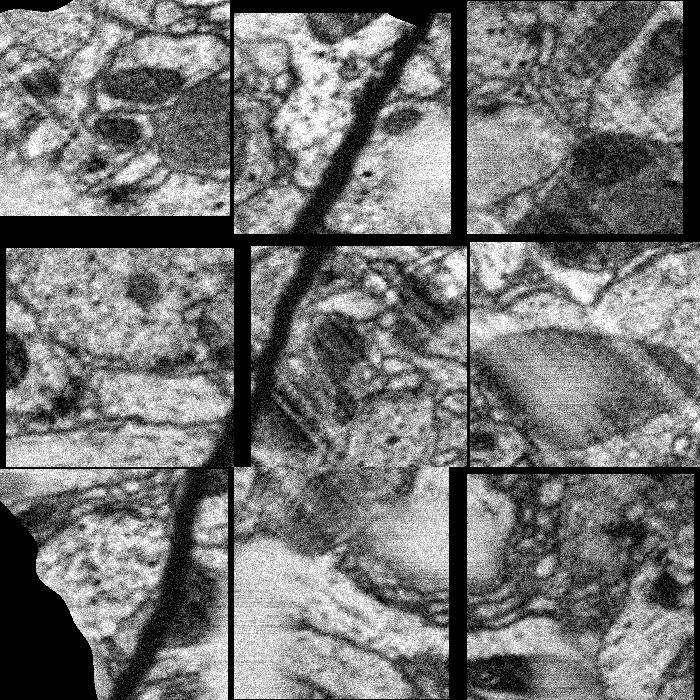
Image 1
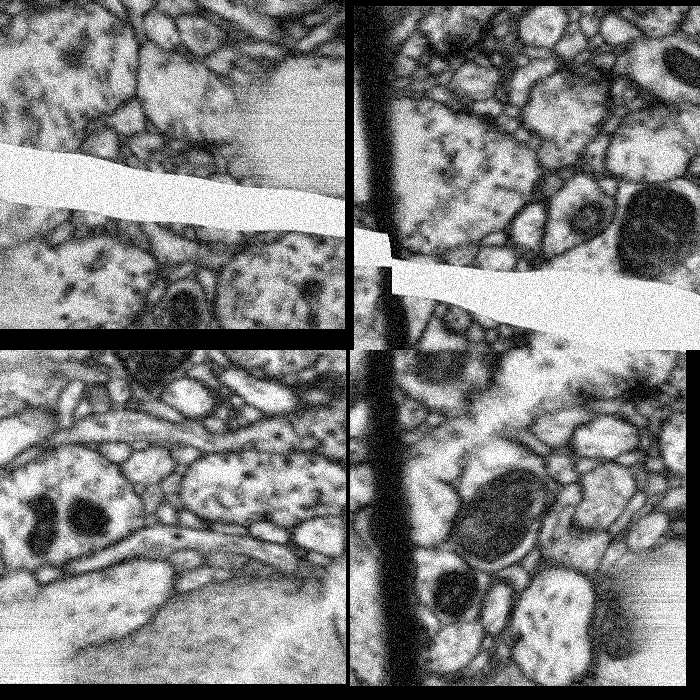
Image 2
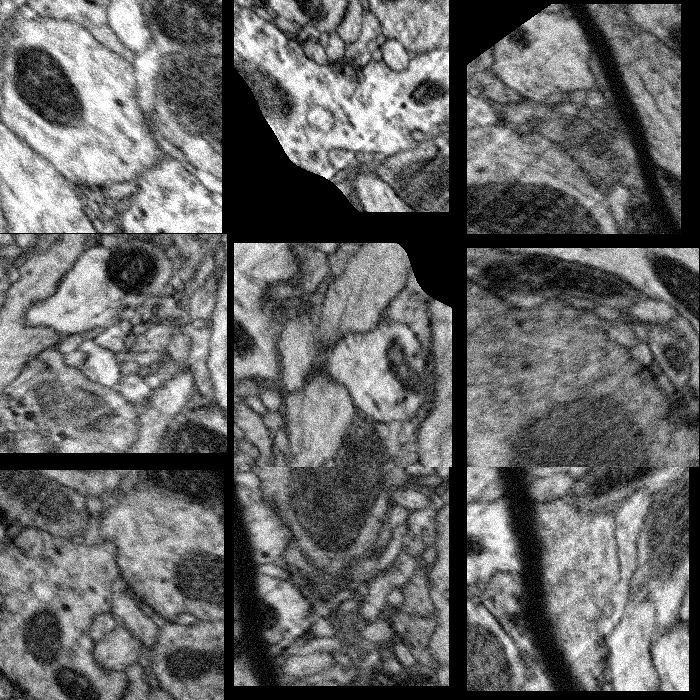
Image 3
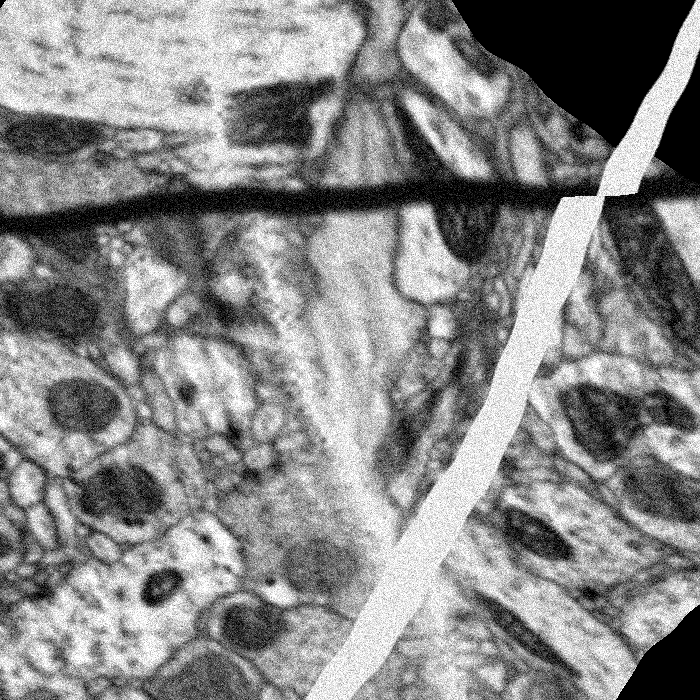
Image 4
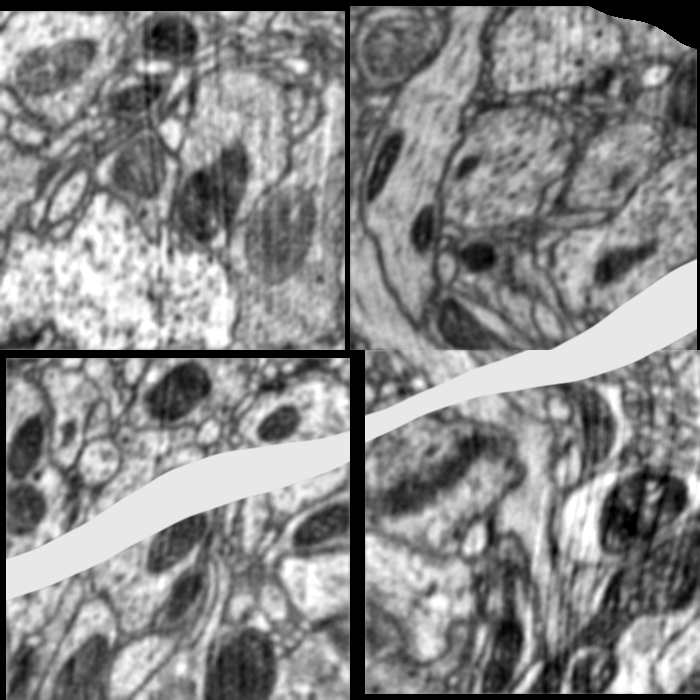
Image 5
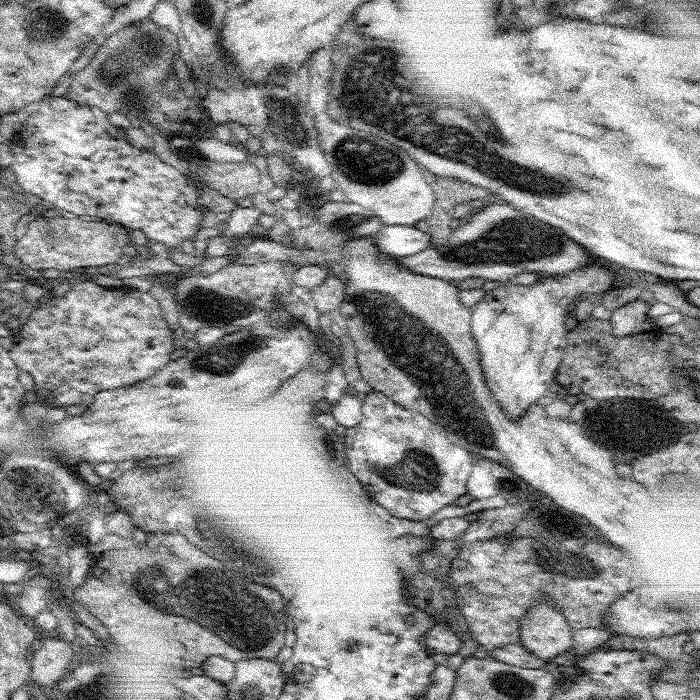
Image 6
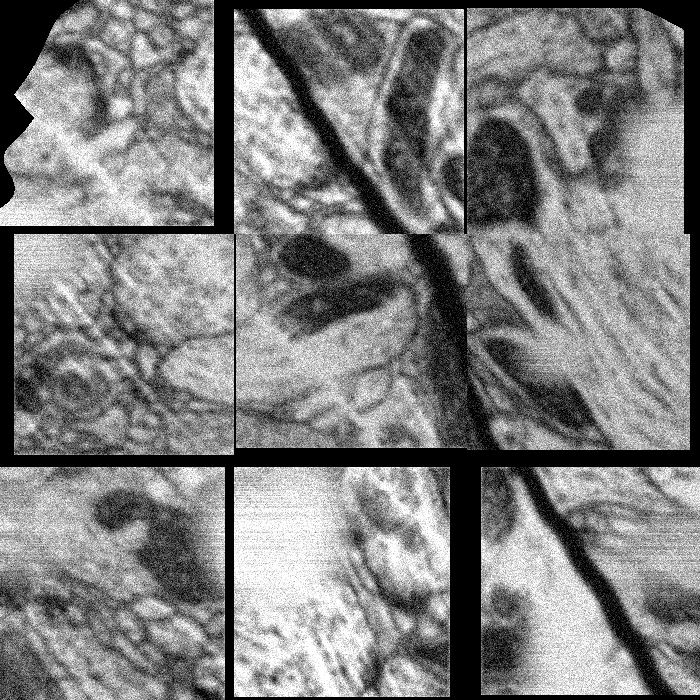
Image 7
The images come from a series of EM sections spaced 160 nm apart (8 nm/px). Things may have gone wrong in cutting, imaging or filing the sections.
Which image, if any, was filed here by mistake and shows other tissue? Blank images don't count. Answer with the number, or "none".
2

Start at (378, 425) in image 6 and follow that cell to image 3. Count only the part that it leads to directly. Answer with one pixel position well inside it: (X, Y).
(267, 608)

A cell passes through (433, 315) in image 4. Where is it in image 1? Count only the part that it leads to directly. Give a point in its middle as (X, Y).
(528, 661)

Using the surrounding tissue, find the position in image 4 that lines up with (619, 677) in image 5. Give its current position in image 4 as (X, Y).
(388, 85)

